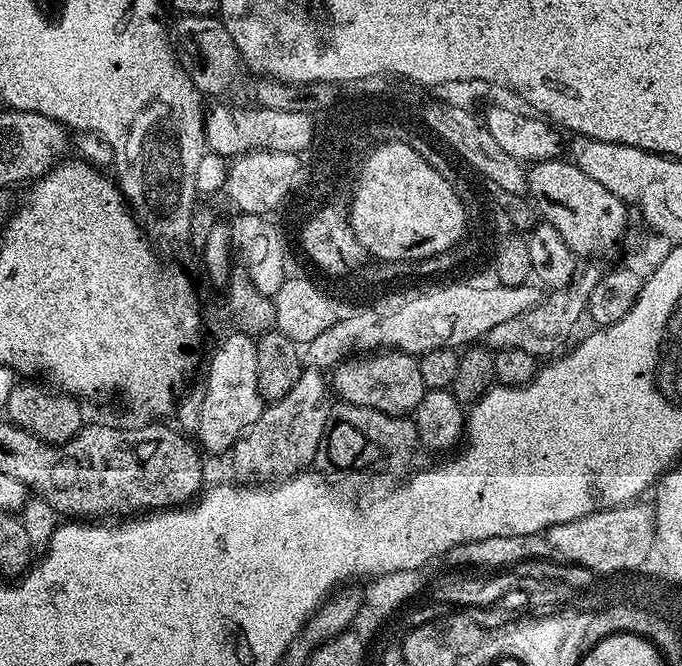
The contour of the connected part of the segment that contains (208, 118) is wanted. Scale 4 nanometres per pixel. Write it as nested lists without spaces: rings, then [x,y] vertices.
[[[222,102],[213,103],[216,105],[213,108],[209,107],[204,114],[204,143],[209,153],[235,158],[253,150],[304,154],[313,147],[313,117],[309,113],[259,106],[252,106],[249,112],[239,112],[236,108],[227,108],[226,105],[218,103]]]

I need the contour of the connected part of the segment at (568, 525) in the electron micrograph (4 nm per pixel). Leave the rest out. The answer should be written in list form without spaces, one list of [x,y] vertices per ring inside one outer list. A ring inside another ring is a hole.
[[[633,502],[630,504],[621,504],[619,506],[605,506],[600,509],[599,512],[591,512],[586,514],[582,518],[574,518],[574,522],[562,522],[561,524],[555,524],[554,527],[549,528],[546,535],[550,546],[552,547],[553,553],[561,561],[567,562],[569,564],[581,564],[584,567],[588,567],[590,570],[597,574],[632,574],[637,570],[643,569],[640,568],[648,560],[648,555],[653,555],[654,549],[657,547],[656,542],[656,510],[651,503],[644,504],[645,502]]]

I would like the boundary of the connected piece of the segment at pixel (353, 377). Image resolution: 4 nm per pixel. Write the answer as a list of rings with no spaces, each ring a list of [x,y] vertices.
[[[380,350],[363,358],[341,360],[330,376],[330,388],[341,401],[382,410],[391,416],[415,413],[426,391],[419,359],[411,352]]]

